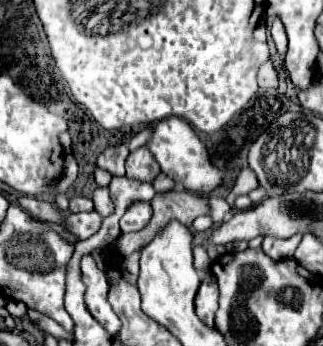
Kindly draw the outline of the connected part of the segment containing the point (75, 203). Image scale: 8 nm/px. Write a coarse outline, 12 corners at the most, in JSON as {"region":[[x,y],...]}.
{"region":[[85,196],[69,200],[69,212],[91,212],[93,202]]}

